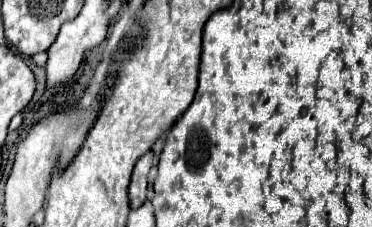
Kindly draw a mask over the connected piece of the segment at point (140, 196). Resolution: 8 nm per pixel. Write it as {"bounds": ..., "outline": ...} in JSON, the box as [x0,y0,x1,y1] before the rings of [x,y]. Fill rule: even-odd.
{"bounds":[128,153,152,209],"outline":[[[146,153],[140,157],[140,161],[134,167],[128,197],[130,197],[130,207],[138,209],[146,201],[146,191],[148,191],[148,173],[152,169],[152,153]]]}

